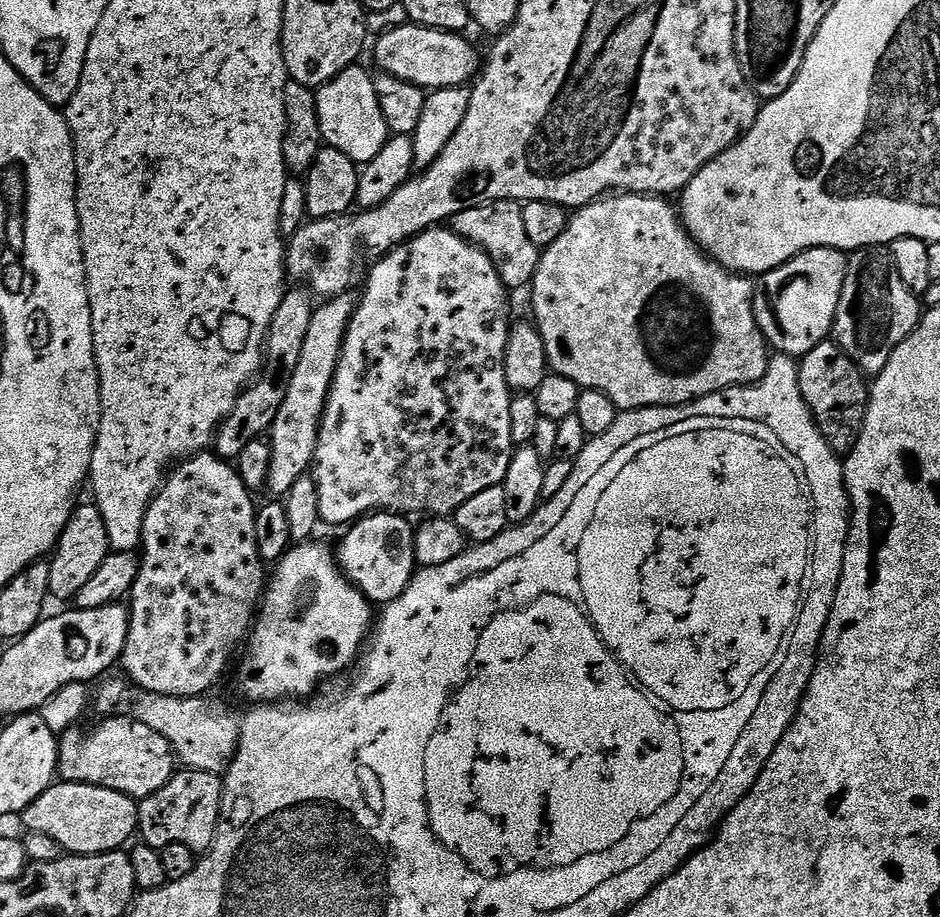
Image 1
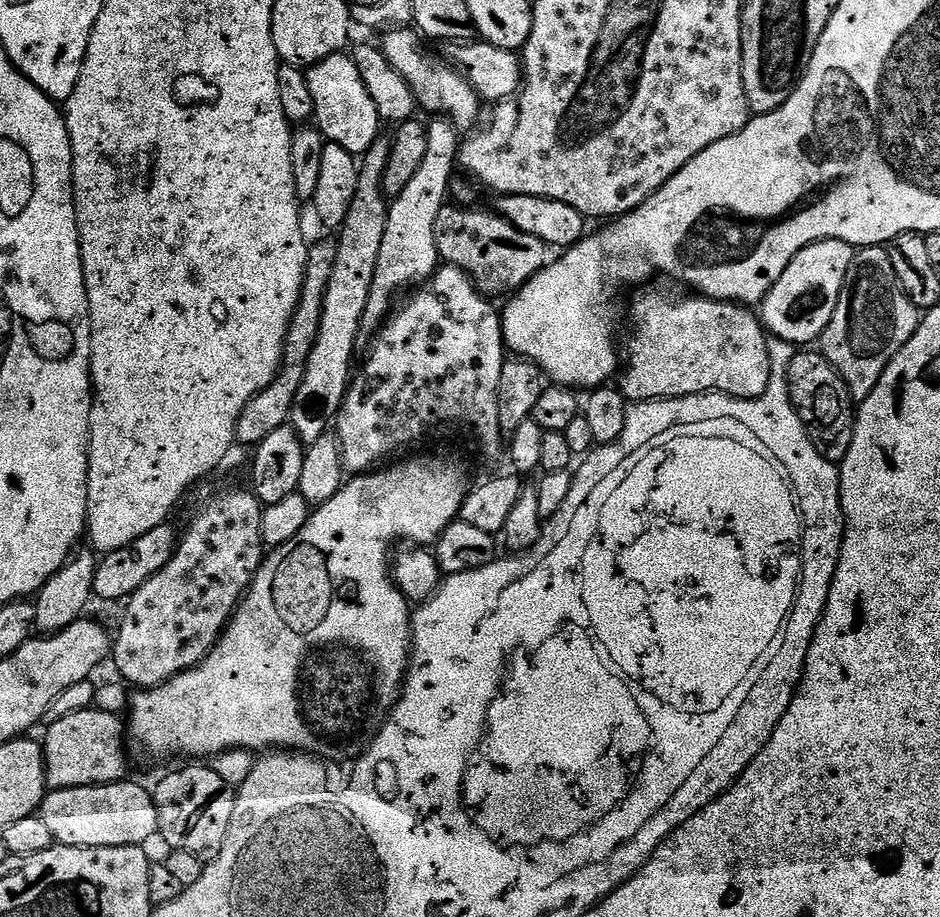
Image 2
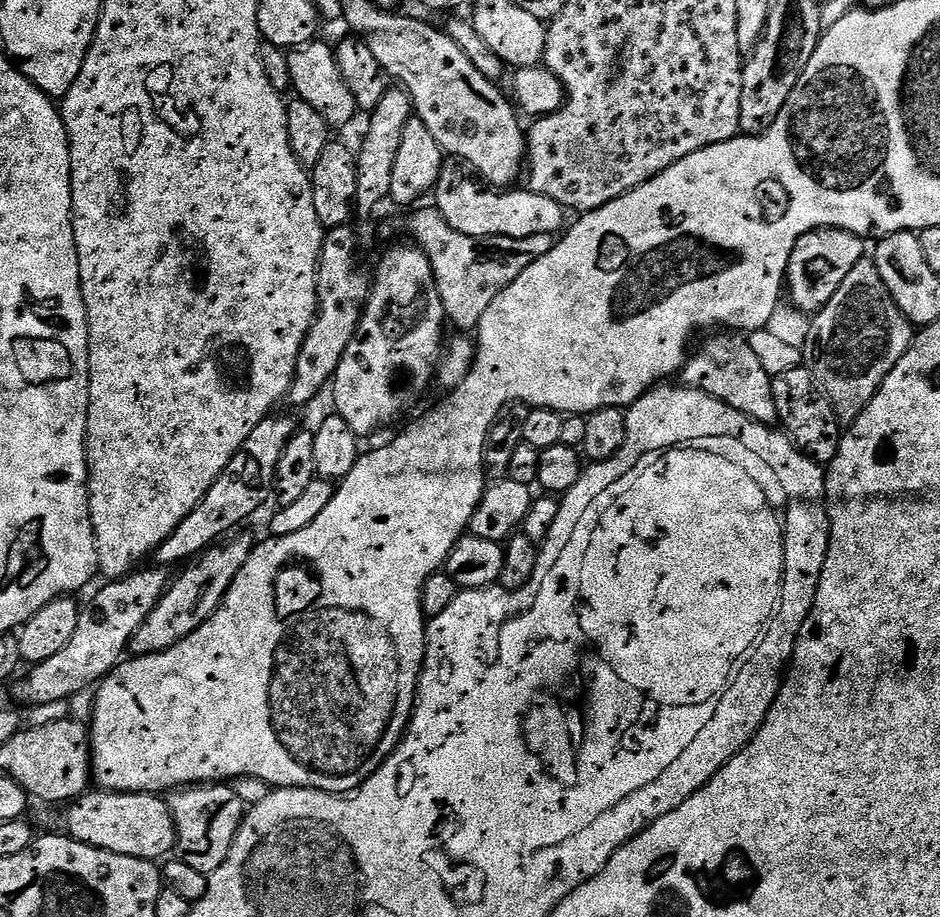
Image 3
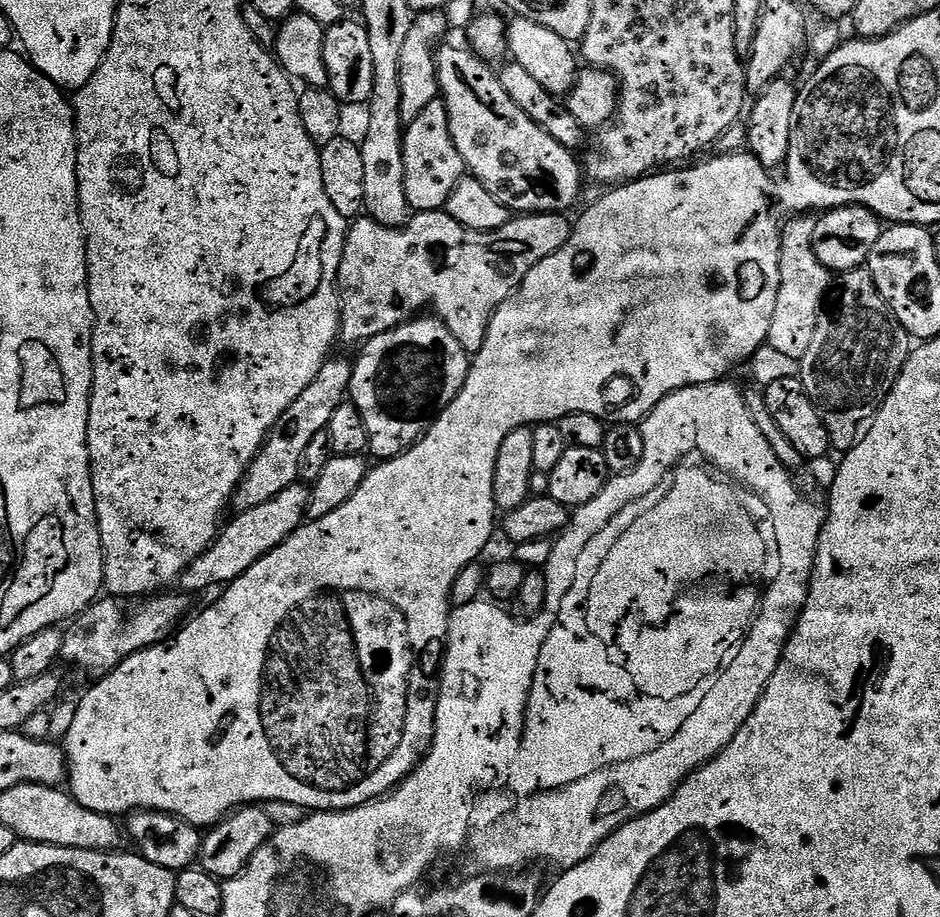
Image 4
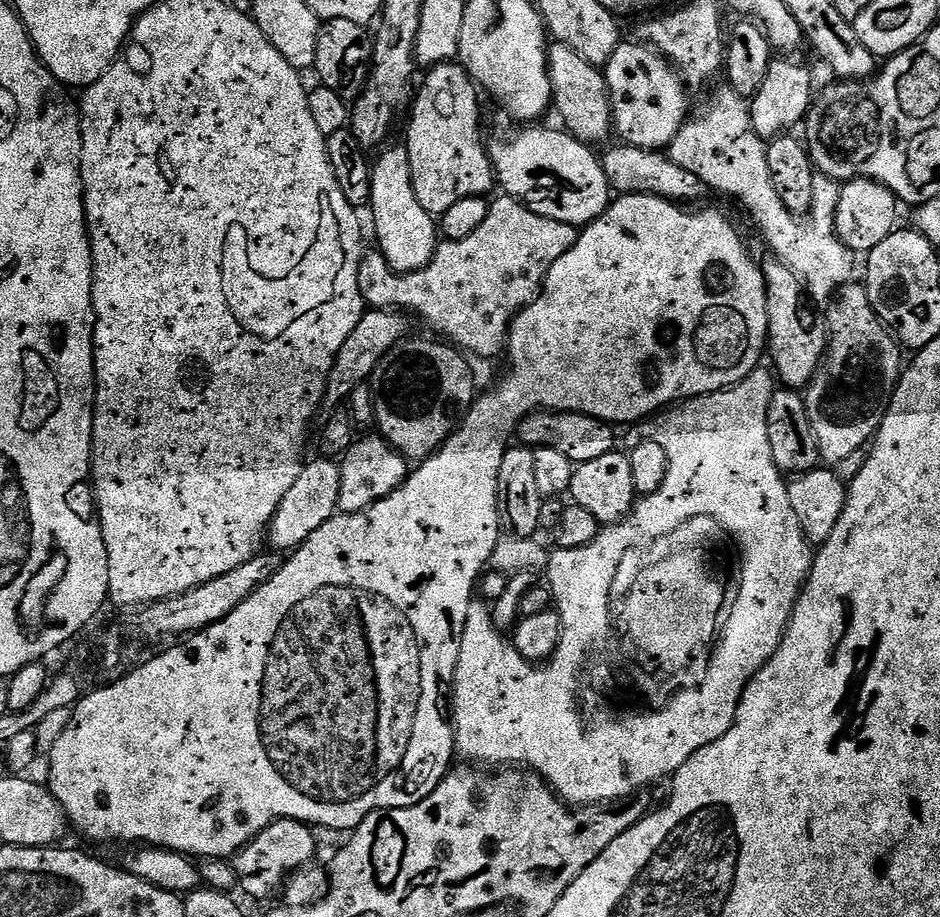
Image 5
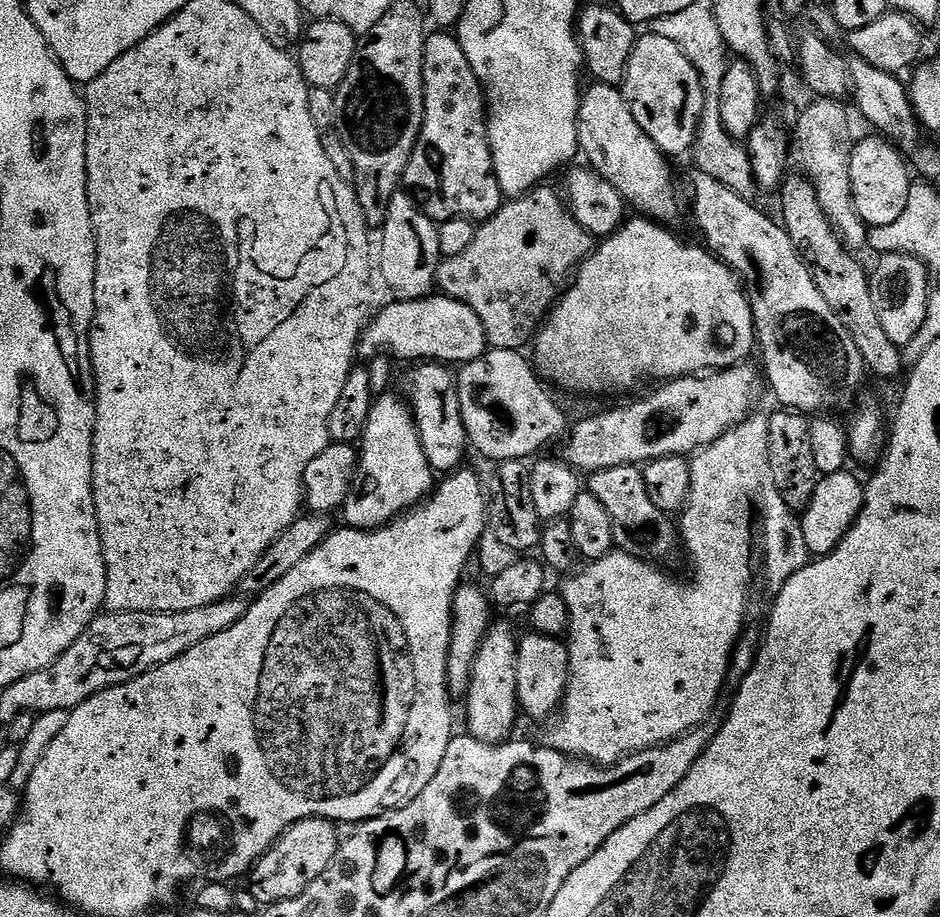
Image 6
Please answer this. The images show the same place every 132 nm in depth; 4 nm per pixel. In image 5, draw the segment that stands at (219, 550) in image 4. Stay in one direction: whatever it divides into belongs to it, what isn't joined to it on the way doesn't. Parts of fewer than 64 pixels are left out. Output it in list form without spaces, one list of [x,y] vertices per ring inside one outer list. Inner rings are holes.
[[[309,459],[301,467],[294,486],[286,490],[286,496],[282,498],[266,533],[267,539],[272,539],[271,547],[281,554],[299,548],[307,542],[310,534],[314,534],[314,530],[318,530],[318,526],[337,515],[340,506],[340,466],[335,459],[319,459]]]

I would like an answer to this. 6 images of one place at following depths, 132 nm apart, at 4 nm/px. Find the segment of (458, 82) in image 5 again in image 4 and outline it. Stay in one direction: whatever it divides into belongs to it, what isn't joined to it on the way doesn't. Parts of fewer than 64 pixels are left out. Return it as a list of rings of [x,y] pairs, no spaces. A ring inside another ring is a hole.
[[[436,99],[414,118],[414,122],[406,125],[404,133],[404,165],[406,166],[406,196],[409,209],[413,213],[438,212],[447,205],[450,194],[458,186],[460,180],[465,179],[466,169],[462,154],[458,152],[458,146],[454,144],[454,138],[450,134],[450,118],[443,99]]]

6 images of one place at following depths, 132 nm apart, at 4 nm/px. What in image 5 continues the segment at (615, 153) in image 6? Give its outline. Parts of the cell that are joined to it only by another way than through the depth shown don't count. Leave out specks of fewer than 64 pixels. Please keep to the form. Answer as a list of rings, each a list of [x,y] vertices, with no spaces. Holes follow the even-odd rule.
[[[553,43],[548,49],[548,78],[552,87],[552,104],[554,112],[560,115],[560,120],[568,133],[577,140],[589,146],[597,146],[609,135],[613,135],[614,129],[611,123],[611,105],[608,99],[608,84],[604,81],[603,71],[595,64],[588,64],[586,58],[574,54],[564,44]]]

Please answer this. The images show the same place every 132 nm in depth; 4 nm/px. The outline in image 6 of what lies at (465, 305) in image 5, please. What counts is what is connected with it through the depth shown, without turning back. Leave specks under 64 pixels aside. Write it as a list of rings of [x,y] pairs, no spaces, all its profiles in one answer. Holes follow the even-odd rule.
[[[537,186],[527,196],[518,196],[501,203],[500,209],[489,220],[483,221],[477,227],[476,233],[474,234],[474,242],[470,242],[467,250],[457,256],[441,259],[440,268],[436,272],[436,284],[438,285],[439,291],[443,295],[454,298],[458,302],[466,302],[466,306],[470,306],[470,310],[474,310],[474,314],[478,314],[478,318],[482,318],[482,326],[486,326],[486,338],[493,349],[514,348],[520,350],[525,347],[523,344],[531,345],[533,343],[536,333],[540,331],[542,321],[555,308],[556,303],[569,287],[576,269],[591,254],[594,247],[594,237],[572,217],[572,209],[568,207],[565,197],[561,193],[559,196],[554,189],[548,187]]]

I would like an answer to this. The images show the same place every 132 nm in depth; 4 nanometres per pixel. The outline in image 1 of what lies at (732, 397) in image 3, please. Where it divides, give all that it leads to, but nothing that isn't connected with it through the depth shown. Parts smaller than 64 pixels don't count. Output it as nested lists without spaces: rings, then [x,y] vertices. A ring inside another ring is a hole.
[[[609,194],[592,201],[592,203],[586,205],[585,208],[575,209],[575,211],[569,215],[568,225],[564,227],[562,234],[558,238],[554,238],[554,242],[549,248],[541,251],[538,270],[534,274],[530,285],[530,293],[532,292],[532,312],[536,315],[536,317],[534,317],[534,323],[537,330],[540,331],[540,337],[545,346],[549,369],[551,369],[555,375],[561,376],[562,378],[570,378],[570,382],[574,382],[582,390],[585,388],[593,388],[602,394],[606,394],[606,398],[610,398],[610,402],[614,402],[614,406],[617,410],[623,410],[625,412],[633,412],[635,408],[675,408],[677,404],[688,404],[692,400],[700,400],[703,396],[709,396],[710,394],[721,392],[727,388],[745,388],[747,384],[756,384],[759,382],[768,369],[770,345],[768,341],[764,339],[763,334],[761,334],[760,327],[756,321],[756,315],[752,309],[753,281],[743,274],[728,271],[728,269],[723,268],[721,264],[705,256],[704,253],[700,251],[699,244],[689,236],[688,231],[684,228],[684,221],[681,220],[679,211],[677,211],[673,205],[671,208],[668,203],[669,201],[667,199],[659,196],[649,196],[647,194]]]

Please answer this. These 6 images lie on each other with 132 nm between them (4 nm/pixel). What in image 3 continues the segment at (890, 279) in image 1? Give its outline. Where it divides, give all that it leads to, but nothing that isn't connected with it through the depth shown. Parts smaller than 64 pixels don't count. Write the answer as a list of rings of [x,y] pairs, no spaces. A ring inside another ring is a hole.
[[[865,258],[846,274],[846,282],[838,286],[838,294],[826,302],[826,306],[811,317],[812,360],[816,379],[820,387],[830,398],[834,410],[841,422],[851,422],[866,410],[870,398],[878,394],[882,382],[886,382],[886,374],[898,366],[902,354],[912,345],[914,325],[908,320],[904,311],[894,302],[886,282],[882,280],[882,274],[878,272],[875,259]]]

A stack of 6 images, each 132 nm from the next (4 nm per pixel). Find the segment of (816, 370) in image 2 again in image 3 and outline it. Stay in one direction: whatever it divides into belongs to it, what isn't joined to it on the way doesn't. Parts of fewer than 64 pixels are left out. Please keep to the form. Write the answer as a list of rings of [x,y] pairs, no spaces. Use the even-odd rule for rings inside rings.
[[[808,366],[786,368],[773,375],[774,406],[780,415],[779,423],[783,431],[792,437],[797,448],[817,464],[827,466],[834,454],[838,454],[842,422],[830,398],[820,387],[815,371],[811,367],[806,367]]]

